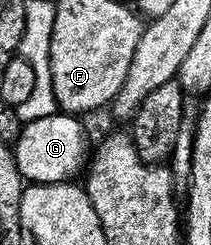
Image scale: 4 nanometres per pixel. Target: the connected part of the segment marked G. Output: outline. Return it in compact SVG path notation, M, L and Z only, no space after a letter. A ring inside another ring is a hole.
M56 115L49 119L26 122L27 134L23 137L17 153L21 158L21 172L24 182L31 185L66 185L84 172L89 161L87 133L78 116Z

